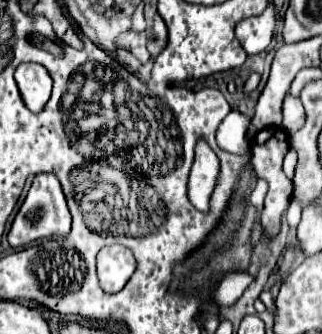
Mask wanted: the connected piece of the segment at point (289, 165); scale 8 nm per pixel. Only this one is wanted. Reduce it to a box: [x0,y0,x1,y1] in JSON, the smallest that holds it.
[283,148,297,180]

